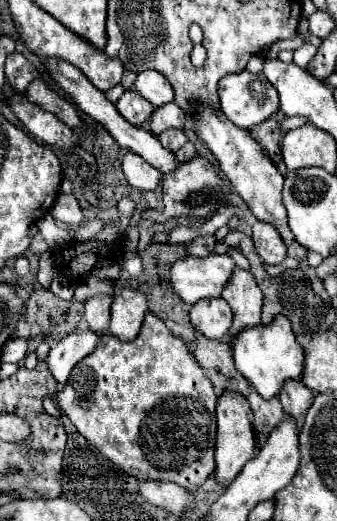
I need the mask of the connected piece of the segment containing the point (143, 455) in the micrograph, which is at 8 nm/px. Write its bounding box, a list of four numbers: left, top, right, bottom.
[56,312,216,490]

